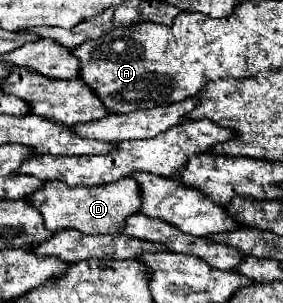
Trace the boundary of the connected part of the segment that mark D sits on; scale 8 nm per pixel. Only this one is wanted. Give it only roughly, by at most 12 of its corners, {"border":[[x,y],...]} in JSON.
{"border":[[136,180],[44,182],[26,198],[50,232],[120,232],[140,208]]}

